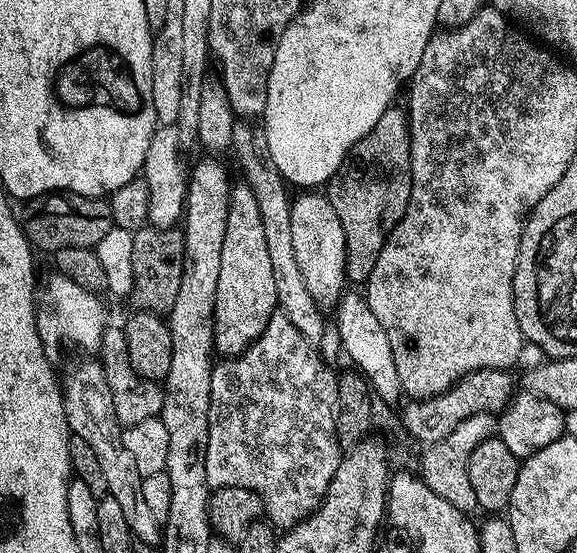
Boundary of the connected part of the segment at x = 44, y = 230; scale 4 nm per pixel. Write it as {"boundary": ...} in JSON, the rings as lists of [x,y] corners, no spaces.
{"boundary":[[[72,191],[39,195],[37,199],[29,199],[19,208],[20,228],[37,252],[55,253],[62,249],[93,249],[110,233],[114,226],[112,221],[112,204],[107,198],[94,195],[76,195]]]}

